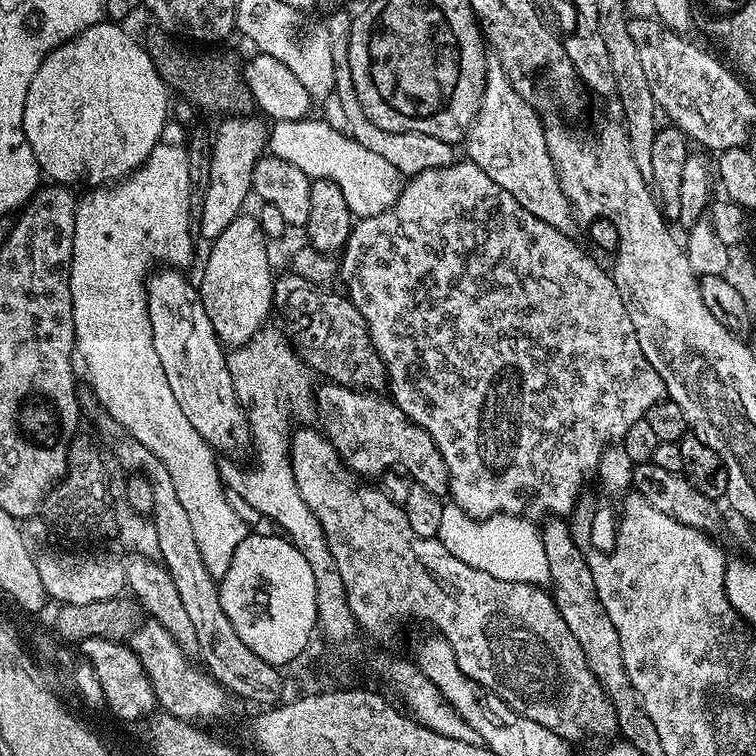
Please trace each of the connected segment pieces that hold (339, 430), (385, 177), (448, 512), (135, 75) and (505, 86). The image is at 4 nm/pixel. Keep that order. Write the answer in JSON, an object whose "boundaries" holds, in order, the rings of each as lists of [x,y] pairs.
{"boundaries":[[[[331,382],[321,385],[314,392],[314,408],[324,419],[324,435],[331,440],[349,472],[360,478],[376,478],[372,476],[399,470],[415,483],[426,486],[426,490],[441,494],[448,492],[448,471],[438,446],[434,446],[434,440],[422,430],[422,426],[402,414],[391,398],[380,392],[344,388]]],[[[314,117],[275,121],[269,129],[266,145],[269,153],[296,166],[311,180],[330,180],[338,185],[353,217],[374,217],[392,208],[401,196],[403,173],[374,150],[362,146],[351,135],[336,130],[322,118]]],[[[445,503],[442,510],[442,526],[438,526],[438,538],[458,562],[466,562],[466,566],[474,566],[474,570],[486,570],[486,574],[494,574],[494,578],[502,578],[506,582],[526,582],[527,584],[548,584],[550,565],[546,563],[546,546],[542,546],[540,528],[523,516],[486,516],[479,520],[468,516],[456,504]]],[[[101,22],[82,30],[74,38],[70,38],[62,46],[58,46],[44,59],[42,66],[38,66],[38,74],[30,82],[26,90],[26,102],[24,103],[24,139],[23,143],[32,151],[36,164],[48,175],[49,181],[65,186],[77,186],[76,184],[88,184],[84,186],[108,186],[113,182],[119,182],[125,176],[130,175],[136,169],[141,168],[146,158],[152,155],[157,144],[161,143],[164,132],[164,123],[168,120],[168,96],[170,89],[164,83],[164,79],[158,74],[150,54],[144,48],[139,39],[136,40],[130,33],[116,22]]],[[[497,62],[489,63],[480,109],[466,137],[467,159],[486,170],[502,190],[514,194],[534,218],[542,218],[550,227],[571,233],[577,217],[568,195],[562,190],[550,150],[546,150],[545,121],[540,118],[541,113],[514,90],[502,66]]]]}

